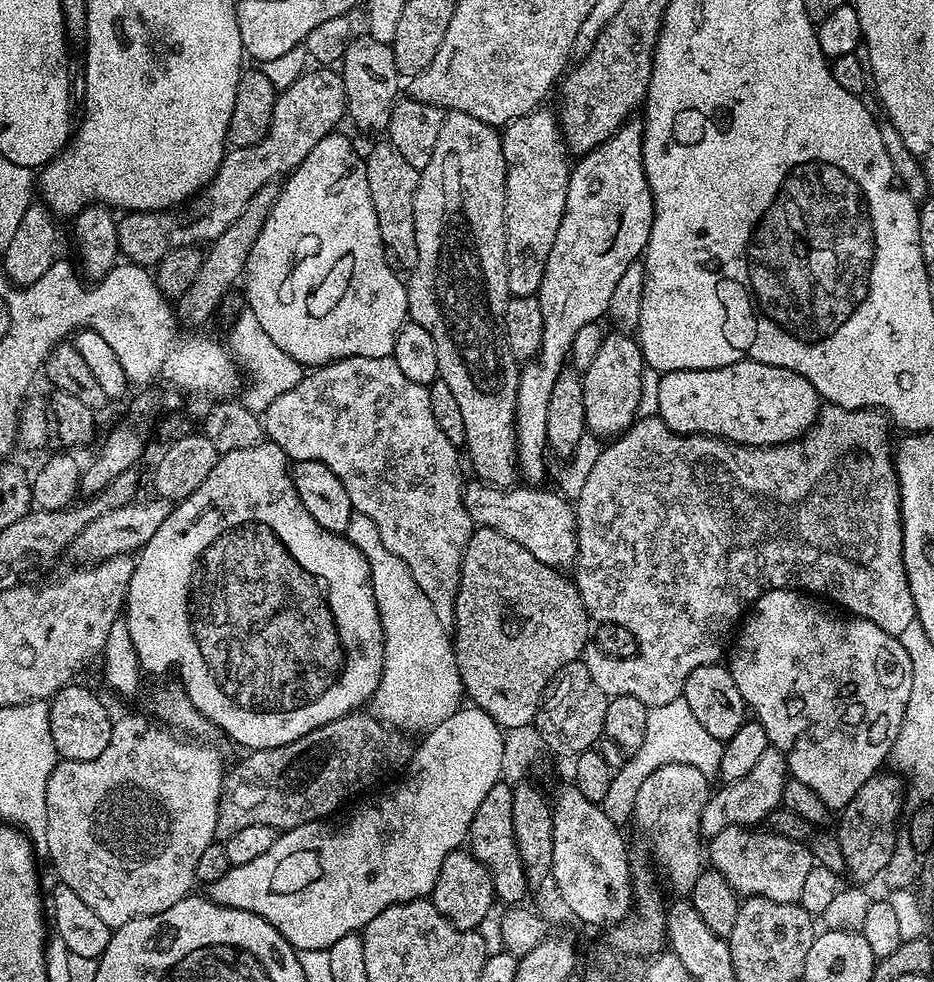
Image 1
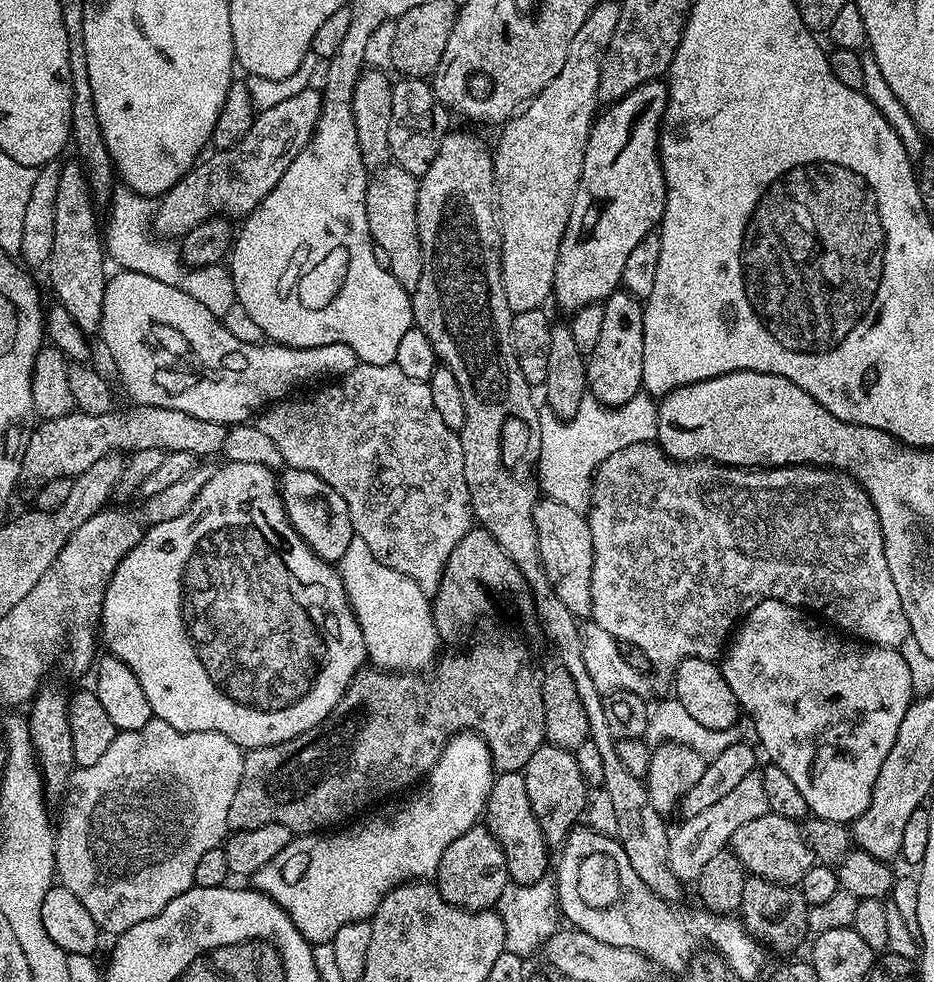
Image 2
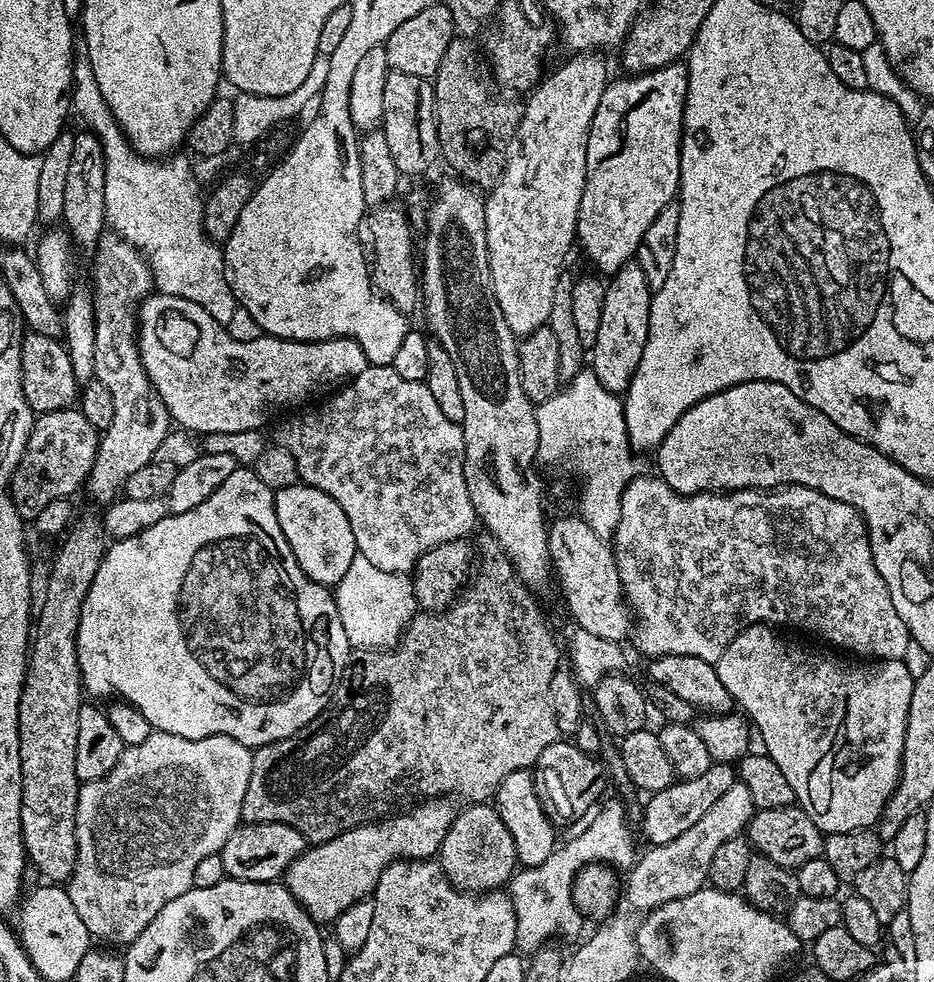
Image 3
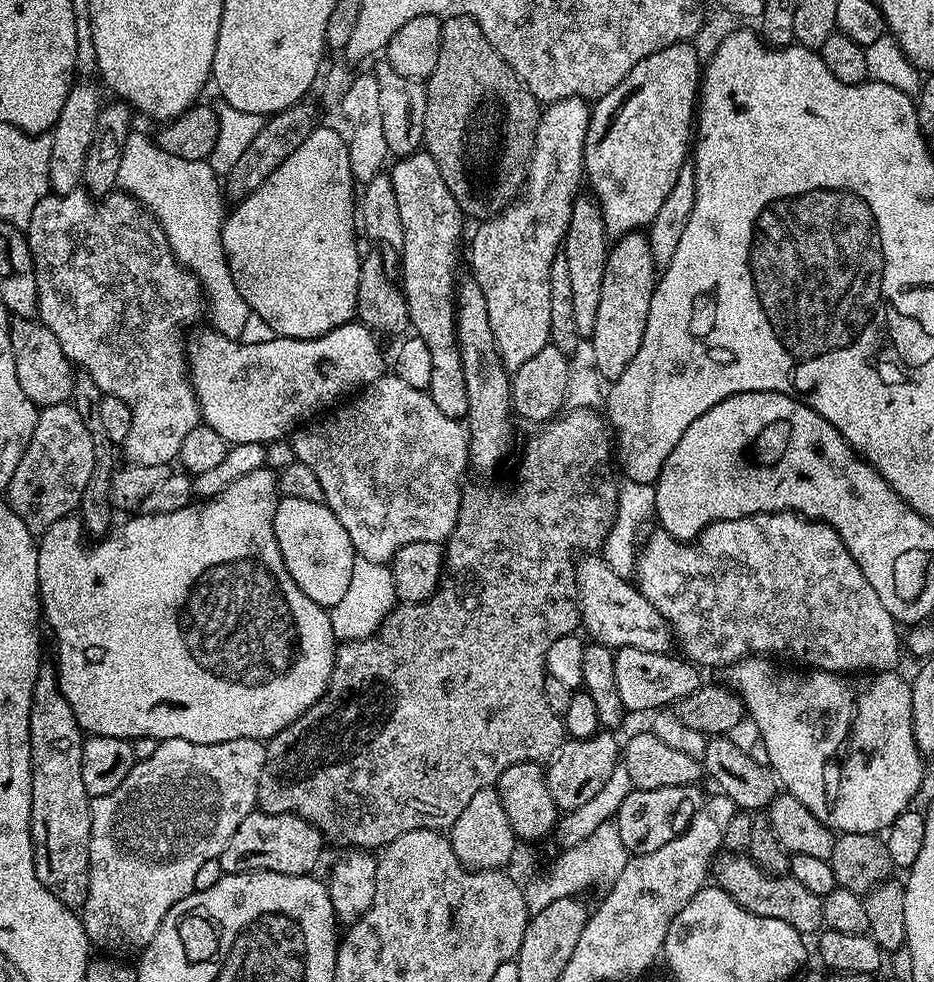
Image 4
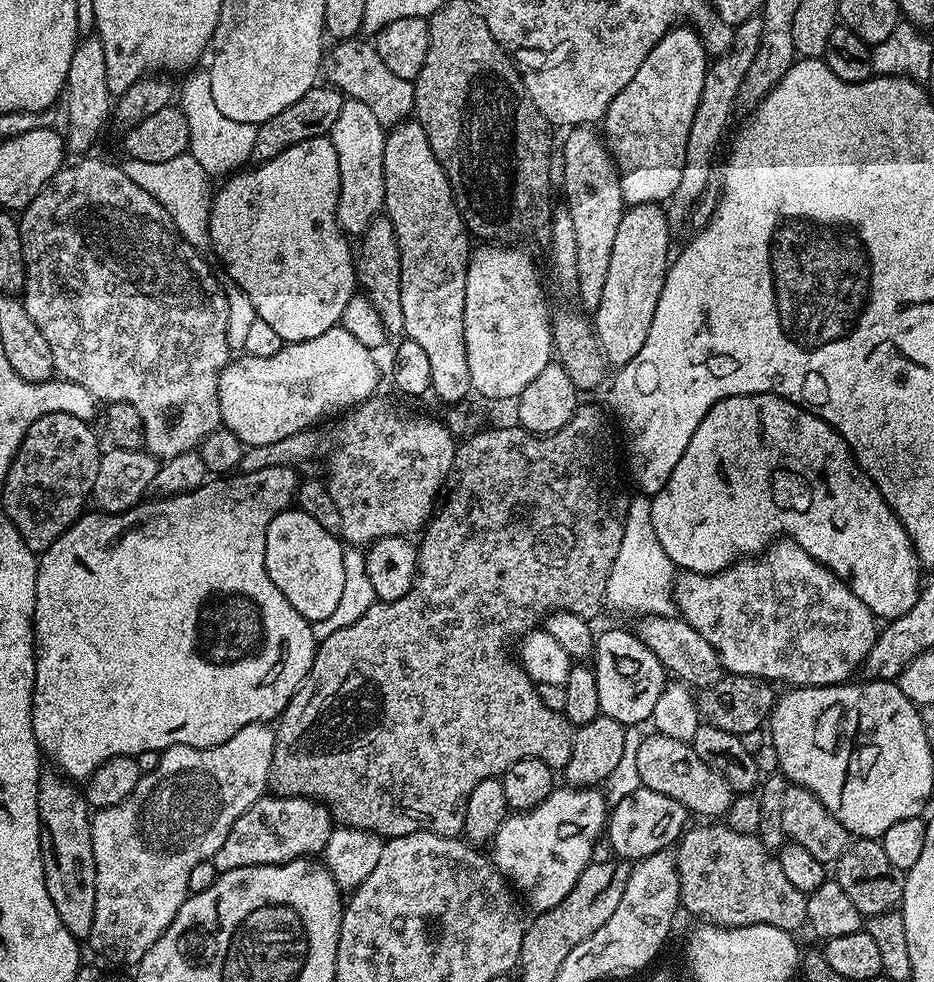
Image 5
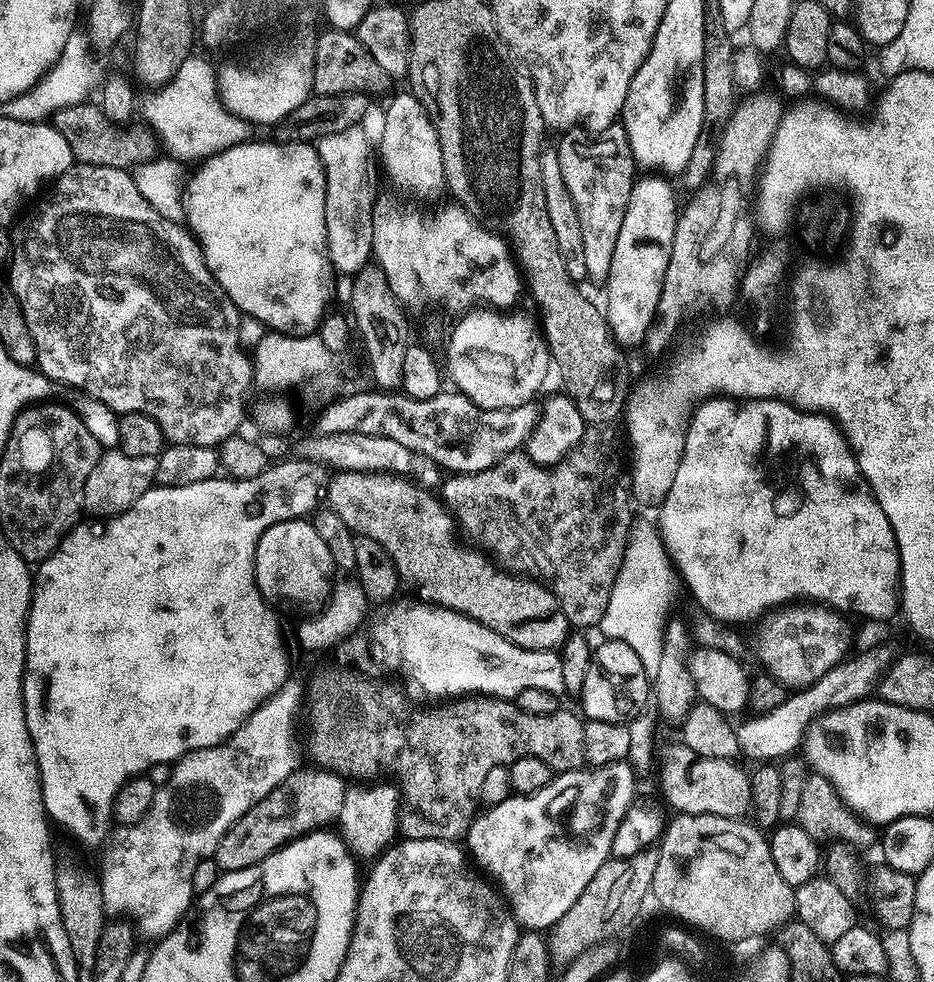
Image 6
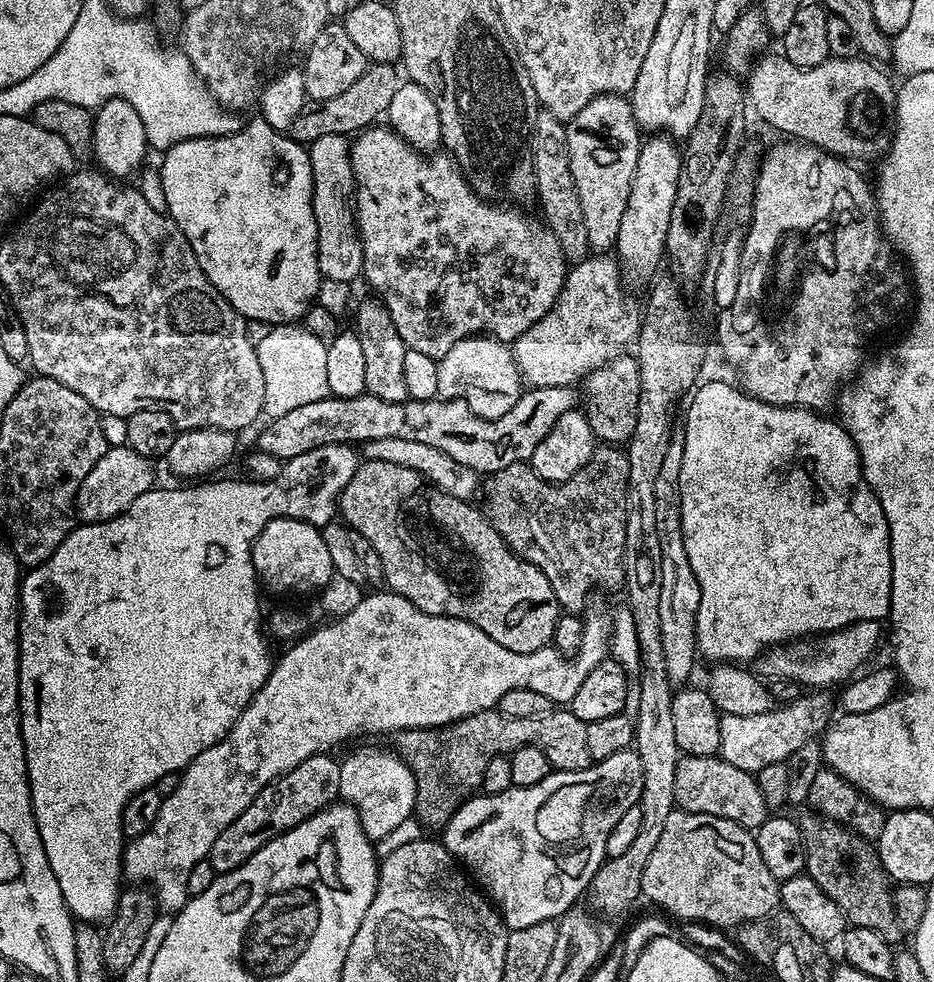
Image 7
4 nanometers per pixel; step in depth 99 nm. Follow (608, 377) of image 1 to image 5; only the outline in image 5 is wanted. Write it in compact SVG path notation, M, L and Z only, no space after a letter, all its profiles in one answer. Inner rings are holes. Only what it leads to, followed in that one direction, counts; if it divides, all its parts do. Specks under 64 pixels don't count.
M633 204L625 211L622 222L618 222L602 302L598 302L594 313L597 341L609 365L630 362L646 346L650 322L654 322L654 310L658 310L658 294L662 294L666 282L672 235L667 211L660 204Z

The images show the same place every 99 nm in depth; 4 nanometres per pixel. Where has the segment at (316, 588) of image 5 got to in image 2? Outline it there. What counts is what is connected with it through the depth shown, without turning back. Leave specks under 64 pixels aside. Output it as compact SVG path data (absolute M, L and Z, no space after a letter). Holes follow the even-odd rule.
M285 467L279 473L278 483L284 509L294 530L308 543L310 550L318 554L318 558L338 562L342 554L346 554L346 546L350 546L354 535L346 498L342 498L330 482L322 482L318 474L310 474L310 470Z

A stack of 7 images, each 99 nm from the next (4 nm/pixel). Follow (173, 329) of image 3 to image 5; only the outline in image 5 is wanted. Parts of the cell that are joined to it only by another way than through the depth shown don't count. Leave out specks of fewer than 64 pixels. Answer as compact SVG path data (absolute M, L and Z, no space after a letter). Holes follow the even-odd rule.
M339 326L313 340L285 343L270 357L241 355L241 360L229 362L218 378L223 427L229 428L244 446L266 446L266 442L309 431L323 416L351 410L377 395L380 368L372 356L373 349L362 346L354 334Z

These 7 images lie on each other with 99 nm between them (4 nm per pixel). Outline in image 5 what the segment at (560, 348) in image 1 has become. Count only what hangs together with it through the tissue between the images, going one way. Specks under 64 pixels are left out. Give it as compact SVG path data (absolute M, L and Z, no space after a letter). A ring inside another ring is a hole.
M673 26L654 46L654 50L646 54L646 62L638 66L638 74L630 78L626 90L622 90L622 94L618 94L614 102L610 102L602 121L602 136L616 161L616 167L620 169L620 185L625 205L660 204L671 200L674 190L678 190L678 182L682 178L686 162L686 142L690 138L690 126L698 110L702 82L708 73L709 63L709 53L695 28Z

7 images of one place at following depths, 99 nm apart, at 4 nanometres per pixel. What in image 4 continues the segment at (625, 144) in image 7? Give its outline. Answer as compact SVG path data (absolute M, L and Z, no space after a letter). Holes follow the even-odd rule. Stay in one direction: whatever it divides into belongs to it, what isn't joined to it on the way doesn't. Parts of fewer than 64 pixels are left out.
M591 195L576 197L568 228L564 231L562 255L570 265L570 290L574 301L574 322L581 338L594 334L594 321L598 319L598 302L602 299L602 274L606 270L606 258L610 237L604 230L604 219L599 204Z

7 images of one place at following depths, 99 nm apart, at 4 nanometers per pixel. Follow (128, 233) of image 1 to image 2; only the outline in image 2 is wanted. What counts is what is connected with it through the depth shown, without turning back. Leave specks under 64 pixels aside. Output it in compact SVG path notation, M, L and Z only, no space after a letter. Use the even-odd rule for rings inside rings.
M311 87L294 94L294 98L286 98L286 102L278 102L278 106L259 109L250 130L246 130L244 137L234 147L213 151L209 160L201 159L169 192L159 197L152 217L152 227L157 237L183 238L190 230L194 230L194 226L202 226L202 222L206 222L211 216L227 214L232 218L243 218L251 214L260 205L262 198L266 198L266 194L270 194L270 190L278 186L278 178L286 174L290 162L294 162L294 158L302 154L302 150L316 133L323 105L323 95L315 87Z

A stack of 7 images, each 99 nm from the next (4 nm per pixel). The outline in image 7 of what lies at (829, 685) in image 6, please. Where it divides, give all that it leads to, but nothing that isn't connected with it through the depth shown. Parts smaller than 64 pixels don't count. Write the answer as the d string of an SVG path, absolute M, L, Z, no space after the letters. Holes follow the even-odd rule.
M816 690L802 694L783 706L773 707L766 714L750 714L750 718L721 715L718 756L730 766L753 774L760 772L762 766L785 763L798 746L806 746L806 742L816 740L825 731L826 725L833 719L834 696L831 695L831 691Z

